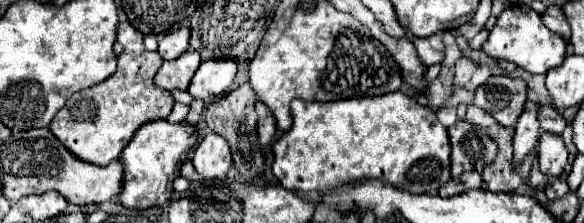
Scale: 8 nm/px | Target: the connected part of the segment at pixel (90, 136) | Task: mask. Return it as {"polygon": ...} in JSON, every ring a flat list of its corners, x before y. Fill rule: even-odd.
{"polygon":[[119,22,117,42,123,44,123,54,117,56,117,70,101,84,73,94,67,104,55,114,49,126,55,138,67,150,71,150,71,154,75,154,83,162,91,162,97,166,107,166,109,162,117,160,137,128,147,122,167,118,175,104,169,90,159,90,153,84,153,78,163,60,157,52,149,52,143,46,143,34,137,32,129,22],[85,100,97,106,97,114,85,114]]}

